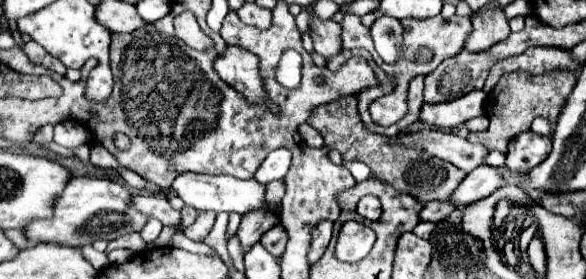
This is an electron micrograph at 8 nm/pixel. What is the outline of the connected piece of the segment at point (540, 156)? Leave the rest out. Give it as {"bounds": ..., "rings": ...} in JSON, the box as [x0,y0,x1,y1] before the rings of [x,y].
{"bounds":[506,131,552,171],"rings":[[[526,131],[520,133],[520,137],[516,137],[516,141],[512,141],[512,145],[508,145],[508,155],[506,155],[506,167],[510,171],[528,171],[536,165],[540,165],[540,161],[544,161],[544,157],[548,157],[552,149],[552,139],[538,135],[534,131]]]}

